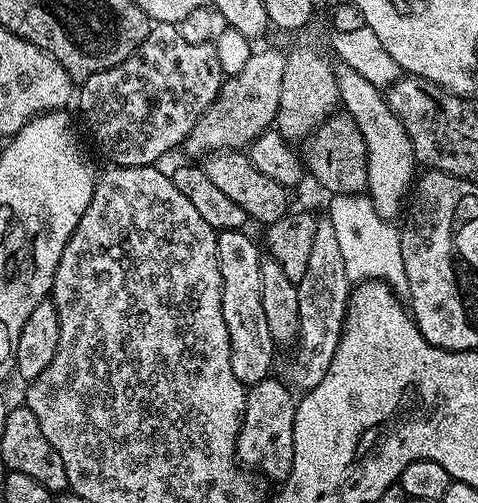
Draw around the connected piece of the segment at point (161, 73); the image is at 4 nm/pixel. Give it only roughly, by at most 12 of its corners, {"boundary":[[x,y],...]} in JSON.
{"boundary":[[155,22],[78,89],[115,166],[179,148],[224,82],[215,44]]}

